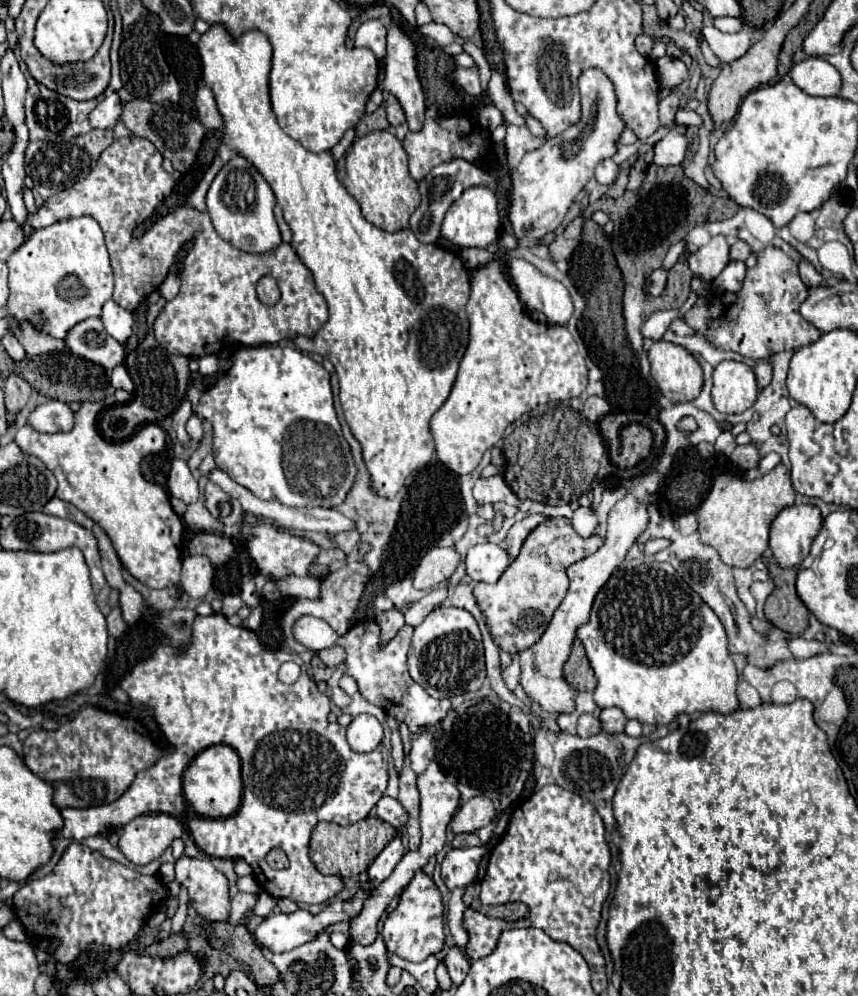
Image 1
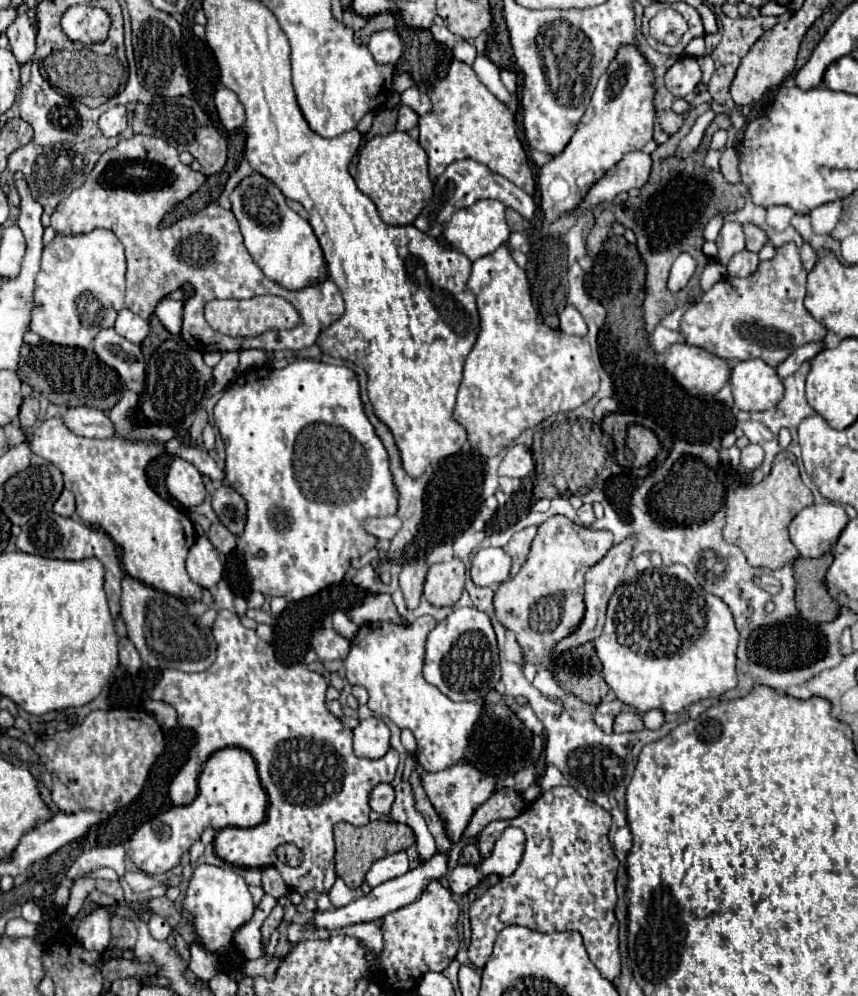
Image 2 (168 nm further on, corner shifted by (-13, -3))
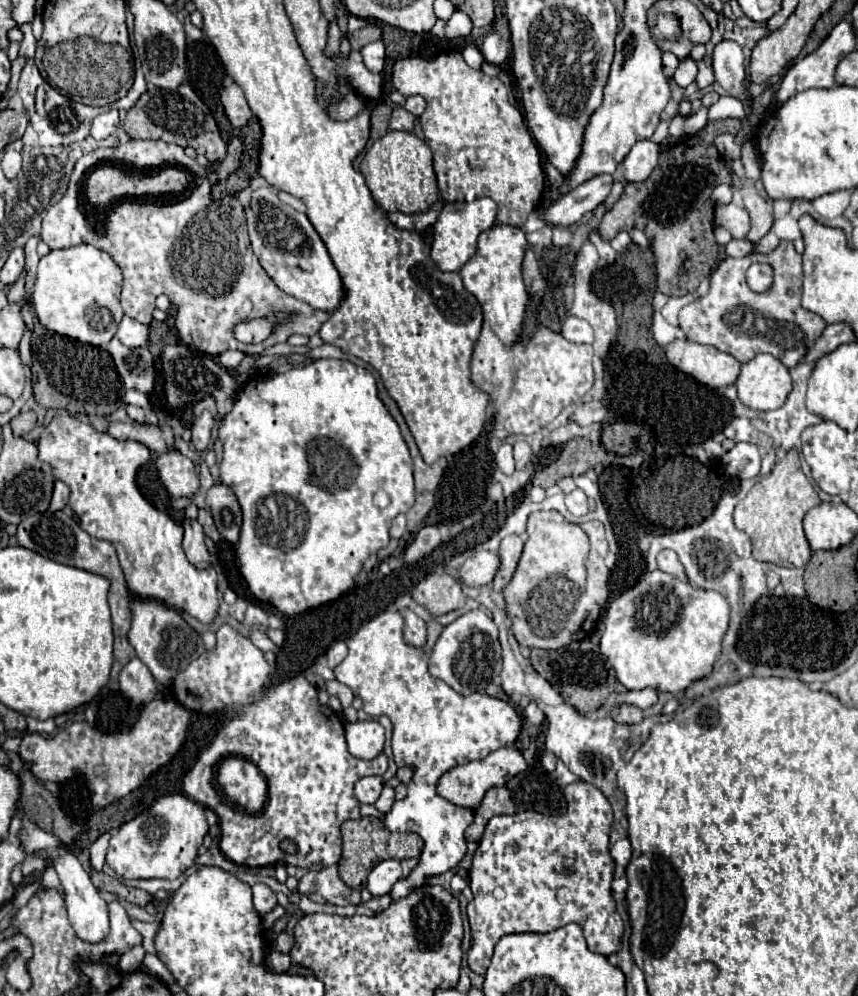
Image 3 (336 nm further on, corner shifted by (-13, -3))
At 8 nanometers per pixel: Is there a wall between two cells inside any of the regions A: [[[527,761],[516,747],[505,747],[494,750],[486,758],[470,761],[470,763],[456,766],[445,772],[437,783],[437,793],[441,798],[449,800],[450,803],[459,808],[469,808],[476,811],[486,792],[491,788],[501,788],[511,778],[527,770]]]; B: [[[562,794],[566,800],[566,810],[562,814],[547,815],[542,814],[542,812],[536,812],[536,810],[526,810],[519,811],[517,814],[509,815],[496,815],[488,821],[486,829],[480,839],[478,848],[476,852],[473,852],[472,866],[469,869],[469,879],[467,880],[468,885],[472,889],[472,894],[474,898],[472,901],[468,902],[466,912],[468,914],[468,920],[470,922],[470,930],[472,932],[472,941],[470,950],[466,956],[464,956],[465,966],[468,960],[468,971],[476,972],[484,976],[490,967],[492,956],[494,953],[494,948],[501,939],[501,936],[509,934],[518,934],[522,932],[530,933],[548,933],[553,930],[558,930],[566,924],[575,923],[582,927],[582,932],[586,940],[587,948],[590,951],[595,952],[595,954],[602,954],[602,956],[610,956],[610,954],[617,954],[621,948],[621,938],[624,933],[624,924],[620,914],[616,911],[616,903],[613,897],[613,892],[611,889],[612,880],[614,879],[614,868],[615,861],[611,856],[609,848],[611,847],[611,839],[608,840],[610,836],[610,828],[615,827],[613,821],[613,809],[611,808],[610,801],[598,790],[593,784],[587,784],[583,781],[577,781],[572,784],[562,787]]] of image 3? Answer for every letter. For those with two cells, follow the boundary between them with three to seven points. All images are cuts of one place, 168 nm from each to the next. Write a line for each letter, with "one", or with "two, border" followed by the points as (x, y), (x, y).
A: one
B: one

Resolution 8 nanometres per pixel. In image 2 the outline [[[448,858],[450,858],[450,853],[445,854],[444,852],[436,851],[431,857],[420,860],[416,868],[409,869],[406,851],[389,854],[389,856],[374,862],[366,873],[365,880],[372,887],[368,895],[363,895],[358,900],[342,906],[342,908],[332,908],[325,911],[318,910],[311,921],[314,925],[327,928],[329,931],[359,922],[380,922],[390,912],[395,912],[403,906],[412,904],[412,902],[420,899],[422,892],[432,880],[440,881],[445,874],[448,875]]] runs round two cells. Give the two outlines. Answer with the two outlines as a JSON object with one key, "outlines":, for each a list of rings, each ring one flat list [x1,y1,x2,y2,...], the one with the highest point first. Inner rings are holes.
{"outlines":[[[406,851,397,852,374,862,366,873,365,880,374,888,388,880,403,876,408,870,409,861]],[[436,851,427,859,419,861,418,866,414,869,409,869,406,874,400,876,399,878,393,878,392,880,386,881,384,884,379,884,374,888,371,888,371,892,368,895,363,895,358,900,342,906,342,908,332,908,325,911,316,911,312,922,314,925,327,928,332,931,337,928,343,928,349,924,357,924,359,922,373,922,384,919,390,912,395,912,403,906,412,904,416,900,422,897,422,892,432,880,438,880,446,875,448,875,448,862,450,858,450,853,445,854,444,852]]]}

